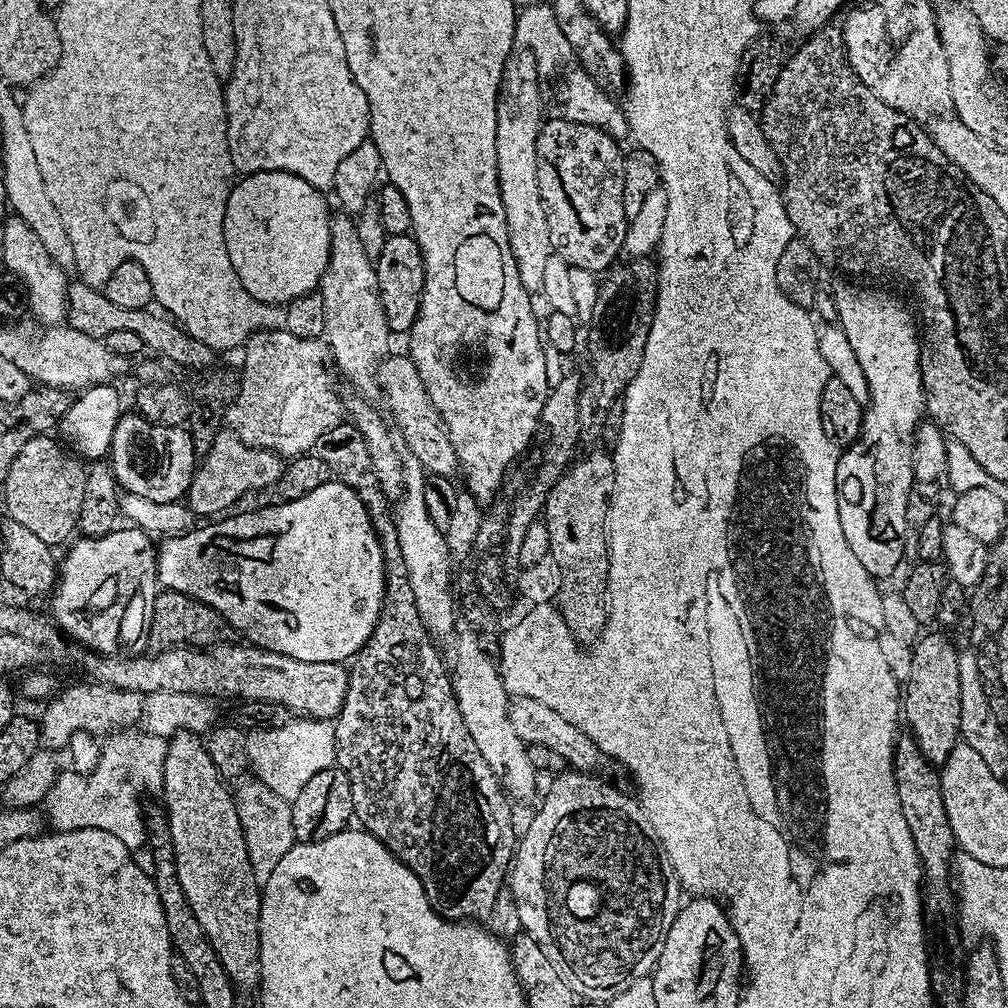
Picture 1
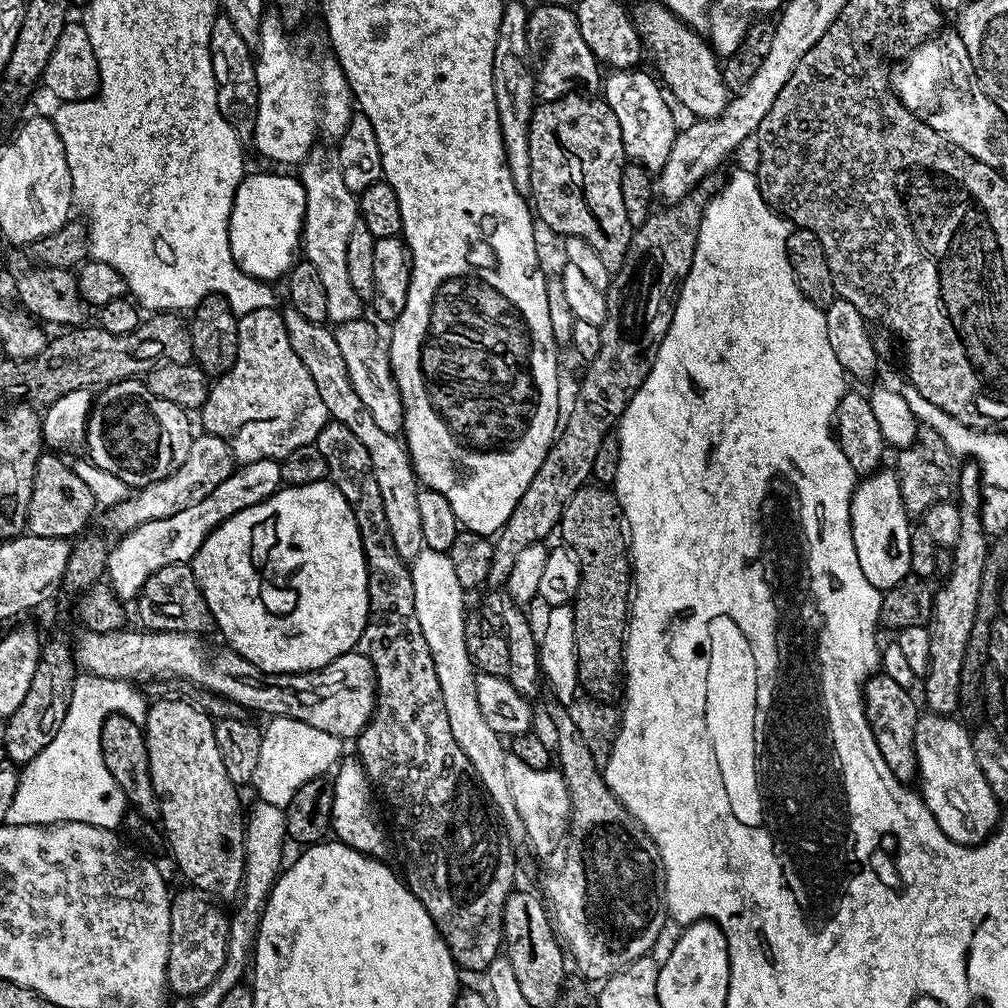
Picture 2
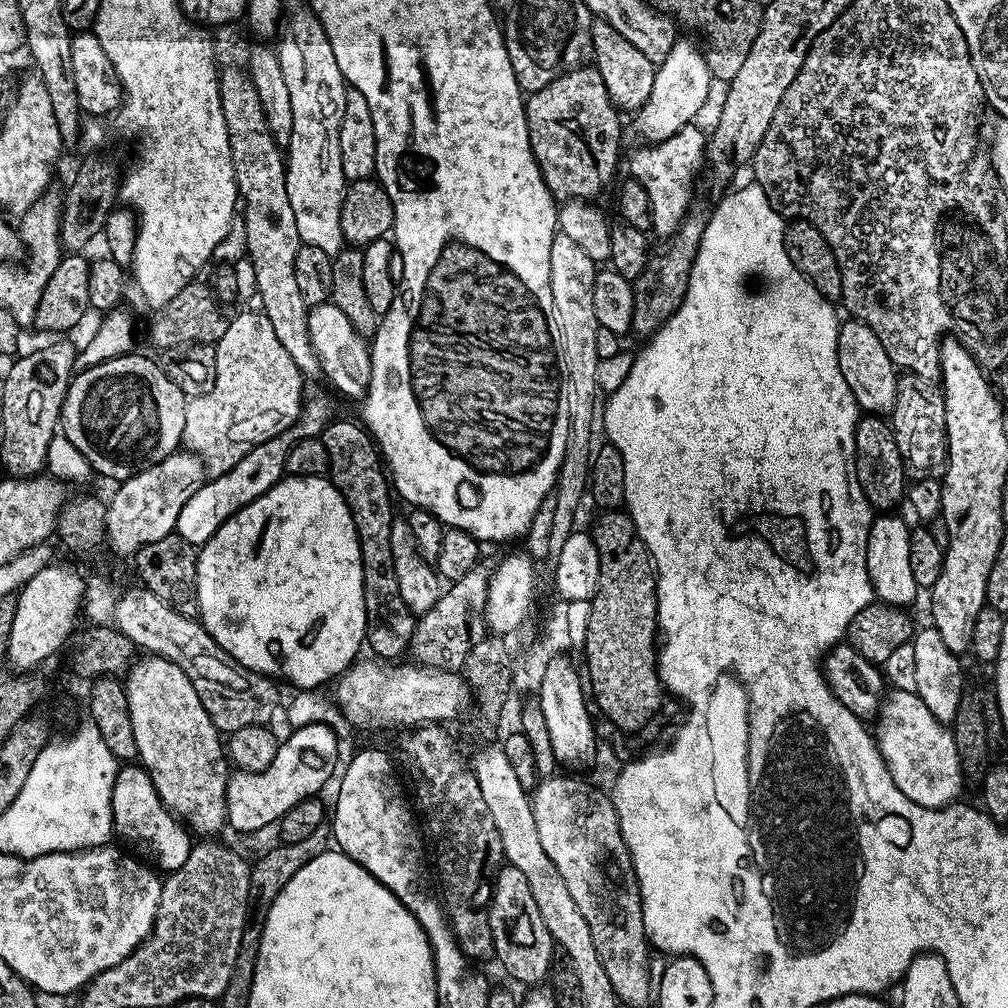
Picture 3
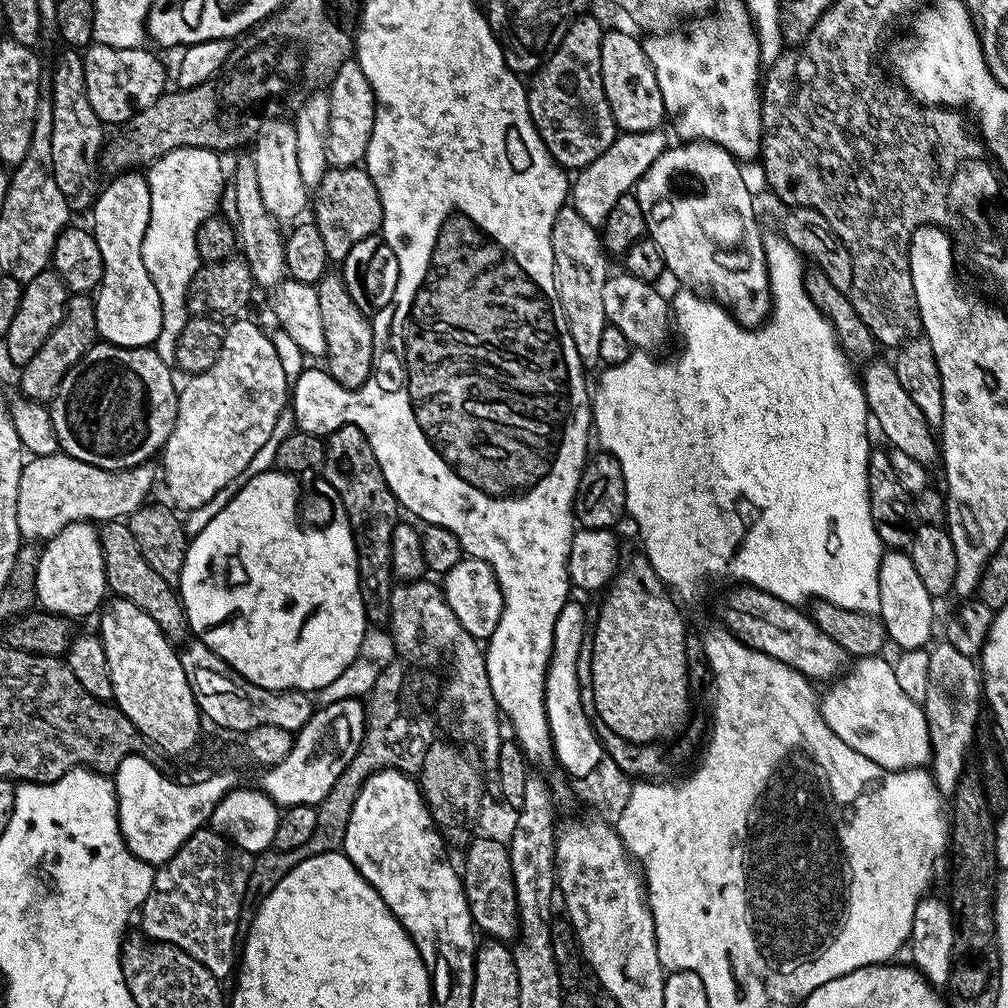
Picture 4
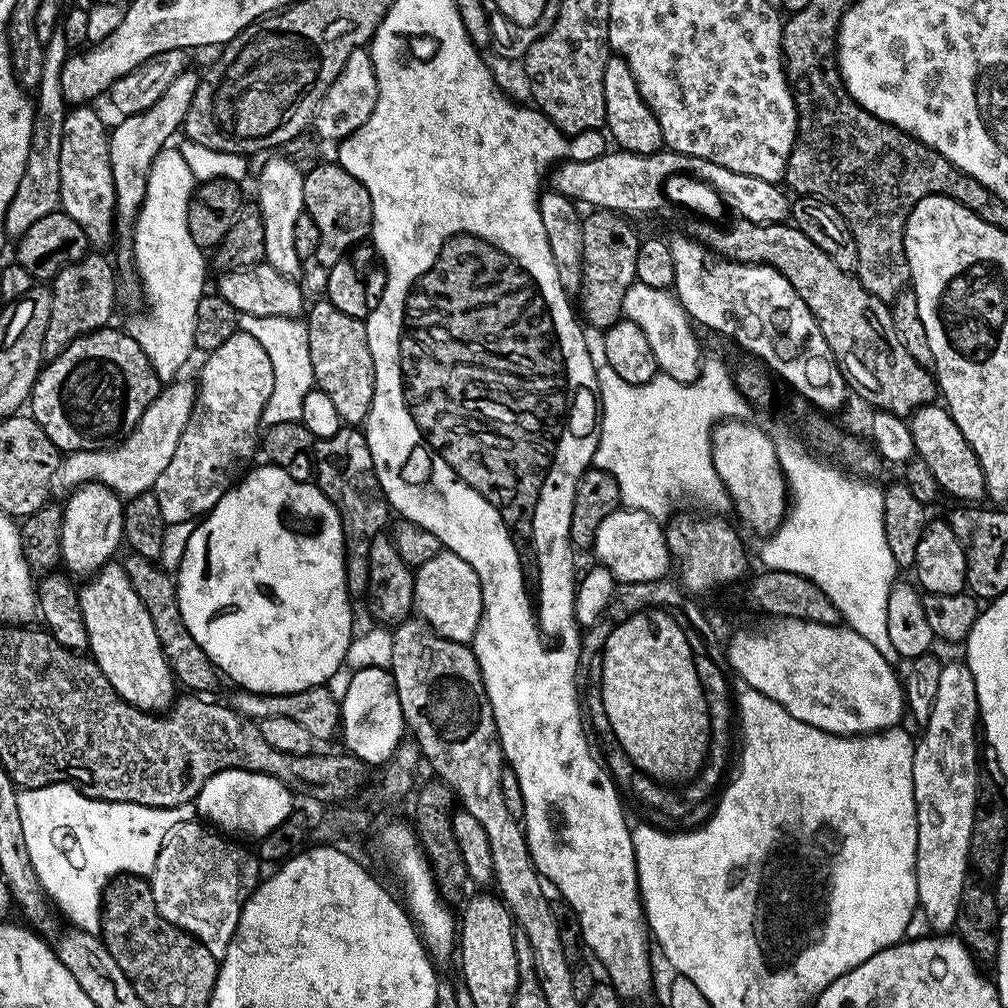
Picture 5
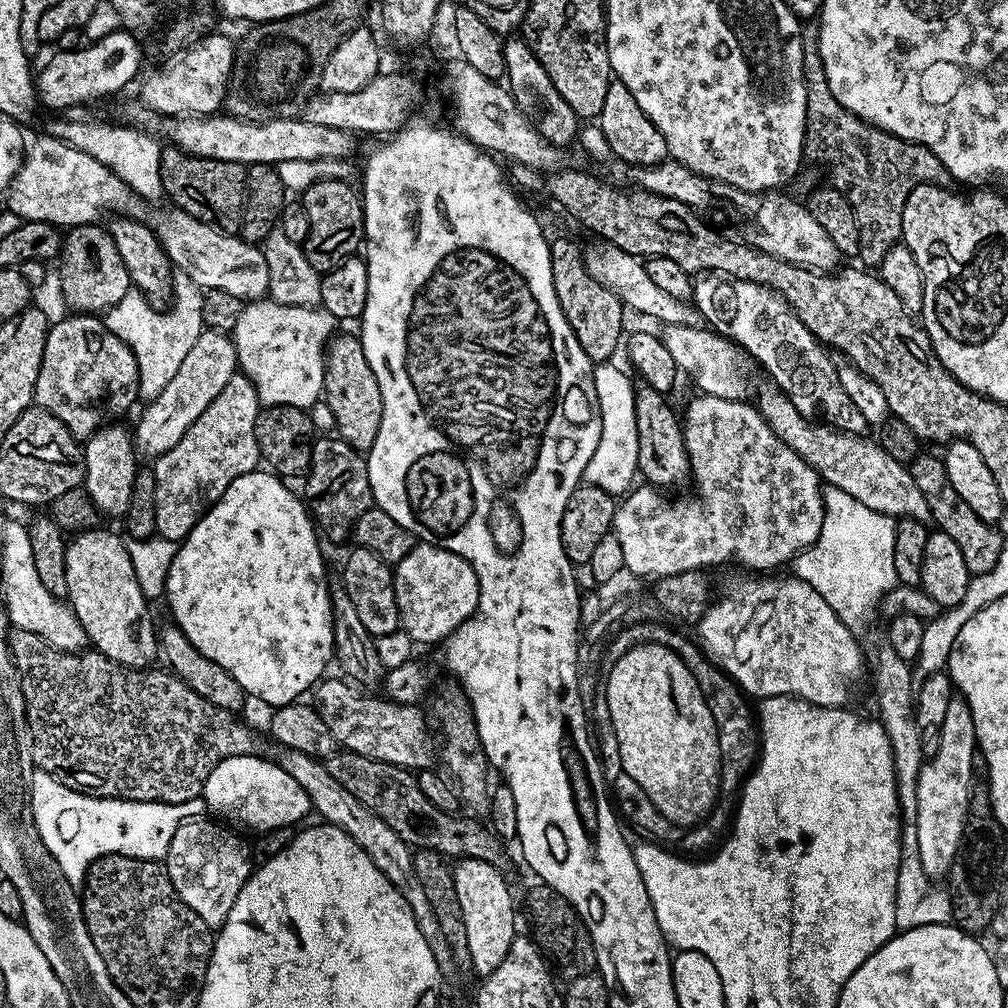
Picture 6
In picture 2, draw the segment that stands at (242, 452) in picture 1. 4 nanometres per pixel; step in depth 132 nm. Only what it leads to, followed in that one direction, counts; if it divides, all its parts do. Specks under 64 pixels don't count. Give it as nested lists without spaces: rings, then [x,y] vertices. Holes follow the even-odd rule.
[[[197,435],[190,446],[190,454],[186,454],[186,462],[173,468],[166,478],[133,491],[127,500],[107,509],[108,524],[116,534],[123,534],[151,520],[170,518],[170,514],[178,514],[178,510],[186,510],[186,506],[202,502],[202,498],[206,498],[206,494],[210,494],[210,490],[215,490],[221,482],[226,482],[233,471],[234,457],[228,442],[217,436]]]

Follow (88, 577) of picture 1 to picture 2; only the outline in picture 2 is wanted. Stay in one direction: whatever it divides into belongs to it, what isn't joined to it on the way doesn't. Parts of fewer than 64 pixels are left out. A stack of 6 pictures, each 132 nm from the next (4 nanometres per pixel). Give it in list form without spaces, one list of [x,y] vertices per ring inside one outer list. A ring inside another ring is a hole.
[[[259,460],[240,464],[230,474],[230,478],[226,478],[226,482],[221,482],[215,490],[210,490],[210,494],[206,494],[202,502],[194,502],[194,506],[186,506],[186,510],[170,514],[170,518],[151,520],[132,532],[123,533],[117,539],[120,541],[117,542],[116,548],[114,544],[108,554],[106,576],[112,591],[124,602],[139,597],[142,586],[146,578],[150,578],[150,574],[162,570],[162,566],[192,561],[198,554],[202,542],[219,524],[234,518],[234,514],[250,506],[258,506],[264,500],[269,500],[281,487],[280,460]]]

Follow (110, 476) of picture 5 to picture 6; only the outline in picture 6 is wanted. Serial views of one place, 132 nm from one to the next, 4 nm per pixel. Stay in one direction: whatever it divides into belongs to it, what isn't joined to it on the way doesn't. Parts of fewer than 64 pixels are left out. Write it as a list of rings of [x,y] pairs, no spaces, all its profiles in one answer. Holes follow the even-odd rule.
[[[205,330],[201,332],[198,342],[190,346],[186,354],[186,359],[182,361],[182,366],[178,366],[178,374],[170,378],[170,383],[166,385],[166,390],[158,394],[158,398],[145,403],[144,413],[140,416],[140,421],[134,427],[134,443],[136,451],[141,457],[149,456],[155,458],[166,454],[194,426],[198,414],[222,394],[222,386],[230,382],[232,376],[237,375],[238,365],[236,359],[235,342],[231,335],[220,330]]]

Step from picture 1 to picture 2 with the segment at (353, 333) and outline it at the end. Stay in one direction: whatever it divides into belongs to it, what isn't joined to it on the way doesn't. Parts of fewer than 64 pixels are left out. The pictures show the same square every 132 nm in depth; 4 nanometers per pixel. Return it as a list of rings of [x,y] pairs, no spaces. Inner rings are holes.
[[[313,147],[298,168],[300,185],[306,190],[306,214],[302,233],[302,252],[318,269],[318,275],[326,286],[326,314],[333,325],[347,320],[361,319],[362,301],[350,282],[346,260],[346,246],[353,233],[356,220],[360,219],[357,193],[351,192],[342,178],[342,166],[336,157],[336,148]]]

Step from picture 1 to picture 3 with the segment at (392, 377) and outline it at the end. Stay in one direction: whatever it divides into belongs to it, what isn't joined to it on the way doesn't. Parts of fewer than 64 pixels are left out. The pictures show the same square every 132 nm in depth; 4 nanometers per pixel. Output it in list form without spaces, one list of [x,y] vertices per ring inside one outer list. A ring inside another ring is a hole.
[[[331,302],[314,304],[308,309],[308,329],[314,354],[318,354],[323,379],[328,379],[344,396],[363,397],[370,386],[372,353],[370,344],[354,328],[342,310]]]

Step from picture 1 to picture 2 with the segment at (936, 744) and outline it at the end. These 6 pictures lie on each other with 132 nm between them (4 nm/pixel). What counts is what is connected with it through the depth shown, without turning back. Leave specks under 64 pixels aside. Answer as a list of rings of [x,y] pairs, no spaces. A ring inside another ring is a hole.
[[[968,462],[958,472],[958,507],[960,510],[960,529],[958,542],[952,549],[954,558],[953,573],[942,580],[941,588],[935,589],[932,598],[932,613],[930,622],[926,626],[930,634],[930,666],[928,673],[922,677],[924,684],[924,700],[928,703],[927,711],[937,716],[952,716],[961,707],[960,683],[962,682],[962,658],[966,655],[966,642],[970,638],[970,630],[974,627],[974,618],[978,610],[978,594],[981,589],[982,570],[986,561],[986,554],[990,545],[990,538],[984,533],[982,518],[980,517],[980,494],[982,491],[982,473],[975,463]]]

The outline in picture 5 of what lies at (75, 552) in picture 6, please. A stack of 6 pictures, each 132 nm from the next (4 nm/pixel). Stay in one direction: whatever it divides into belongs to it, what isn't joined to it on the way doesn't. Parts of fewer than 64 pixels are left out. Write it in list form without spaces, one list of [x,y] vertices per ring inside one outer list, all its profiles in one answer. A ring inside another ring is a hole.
[[[123,563],[105,564],[83,584],[79,593],[88,635],[87,651],[102,674],[106,674],[110,686],[114,686],[123,700],[143,712],[160,714],[171,708],[178,696],[178,684],[163,656],[150,614],[142,606],[142,598],[138,598],[134,586],[130,586]]]

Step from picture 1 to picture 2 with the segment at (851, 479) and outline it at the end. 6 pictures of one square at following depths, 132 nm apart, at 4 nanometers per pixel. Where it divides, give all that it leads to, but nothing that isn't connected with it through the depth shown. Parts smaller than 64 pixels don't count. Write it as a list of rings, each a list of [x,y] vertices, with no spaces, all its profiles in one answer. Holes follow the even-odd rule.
[[[877,470],[857,483],[850,506],[852,537],[854,550],[858,554],[858,566],[862,566],[866,582],[881,590],[898,586],[898,582],[902,582],[902,578],[906,578],[912,571],[910,534],[913,525],[908,512],[902,506],[902,494],[898,490],[895,471],[884,471]]]

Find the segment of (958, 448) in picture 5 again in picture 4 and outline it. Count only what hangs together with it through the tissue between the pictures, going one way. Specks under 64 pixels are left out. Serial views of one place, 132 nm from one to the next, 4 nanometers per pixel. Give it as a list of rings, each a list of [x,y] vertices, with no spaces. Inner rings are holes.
[[[880,358],[869,361],[863,368],[860,380],[864,390],[864,397],[867,400],[869,415],[874,419],[883,434],[890,442],[892,448],[901,450],[915,461],[922,462],[925,466],[940,456],[940,447],[937,442],[932,426],[925,420],[922,410],[915,405],[910,394],[903,389],[902,384],[897,380],[895,367],[888,361],[882,362]]]

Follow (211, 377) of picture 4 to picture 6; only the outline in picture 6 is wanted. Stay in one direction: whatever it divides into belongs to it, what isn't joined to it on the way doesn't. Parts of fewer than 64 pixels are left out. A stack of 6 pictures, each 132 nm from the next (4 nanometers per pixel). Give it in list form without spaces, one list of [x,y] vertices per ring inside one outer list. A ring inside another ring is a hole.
[[[237,374],[222,386],[222,394],[198,414],[194,426],[182,434],[178,446],[155,457],[156,535],[182,542],[194,526],[216,504],[226,486],[242,474],[257,471],[261,463],[256,441],[256,416],[261,404],[255,386],[243,374]]]

